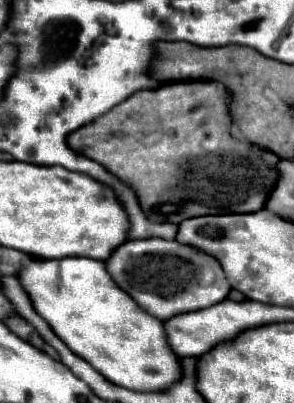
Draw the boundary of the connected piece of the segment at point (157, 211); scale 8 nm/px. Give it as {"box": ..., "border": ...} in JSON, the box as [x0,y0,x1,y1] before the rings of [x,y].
{"box":[68,82,278,224],"border":[[[172,82],[172,84],[164,84],[160,88],[154,90],[138,90],[136,94],[132,94],[128,100],[124,100],[122,104],[114,106],[110,112],[98,116],[94,122],[82,126],[80,130],[72,132],[68,136],[68,146],[74,148],[74,152],[98,162],[100,166],[104,166],[110,174],[114,174],[116,178],[120,178],[122,182],[126,182],[136,194],[138,194],[138,202],[142,206],[142,212],[146,214],[146,218],[150,218],[152,222],[172,222],[178,224],[186,218],[194,218],[194,216],[206,216],[206,214],[250,214],[250,212],[258,212],[262,210],[268,192],[274,188],[276,180],[278,180],[278,156],[250,146],[246,142],[240,142],[238,138],[234,138],[230,134],[230,114],[228,114],[228,92],[222,84],[218,82]]]}

